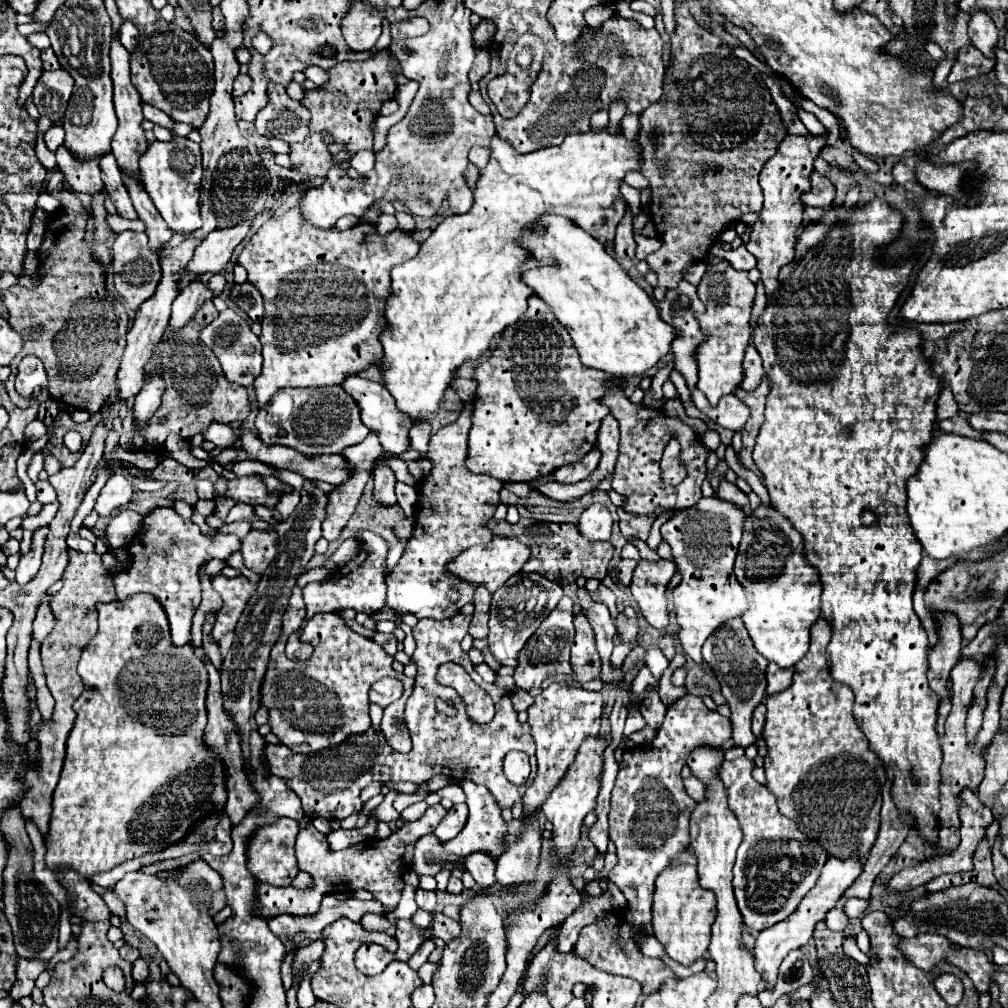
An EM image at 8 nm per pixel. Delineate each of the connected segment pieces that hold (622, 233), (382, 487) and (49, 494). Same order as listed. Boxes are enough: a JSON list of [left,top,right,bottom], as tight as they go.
[[614,207,636,259],[374,465,396,507],[35,480,57,505]]

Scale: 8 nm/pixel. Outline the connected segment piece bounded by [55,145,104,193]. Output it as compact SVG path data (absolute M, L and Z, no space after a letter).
M64 145L58 147L55 156L58 159L58 169L64 173L66 185L70 191L94 193L104 187L102 179L100 179L98 161L82 161L82 159L74 157L74 153L70 149L66 149Z

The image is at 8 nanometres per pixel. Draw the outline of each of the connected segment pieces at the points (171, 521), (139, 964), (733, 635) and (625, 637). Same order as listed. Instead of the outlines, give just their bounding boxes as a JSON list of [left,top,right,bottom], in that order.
[[114,507,240,647],[132,957,148,983],[702,619,768,749],[616,607,640,645]]

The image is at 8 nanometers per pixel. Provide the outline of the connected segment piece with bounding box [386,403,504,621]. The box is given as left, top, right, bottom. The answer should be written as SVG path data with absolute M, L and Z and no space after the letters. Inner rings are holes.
M466 403L460 417L454 423L440 427L430 439L428 461L432 463L432 469L420 479L414 529L396 569L386 577L386 605L394 609L396 621L400 621L402 615L416 615L420 619L448 619L454 617L462 605L472 601L474 591L470 591L466 583L454 579L454 575L446 573L444 565L460 551L472 545L488 543L492 539L492 535L482 529L482 523L494 515L500 503L500 489L504 485L494 477L474 475L464 465L472 413L474 405ZM450 591L460 595L456 603L448 599Z

